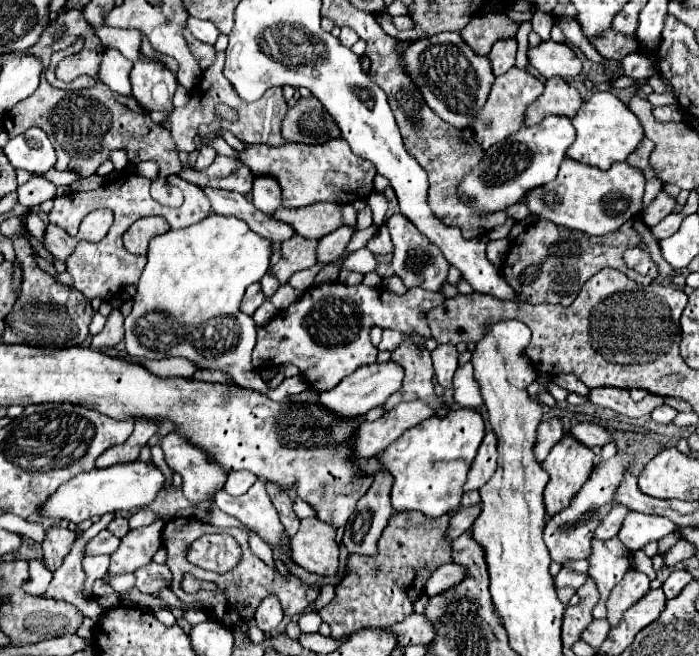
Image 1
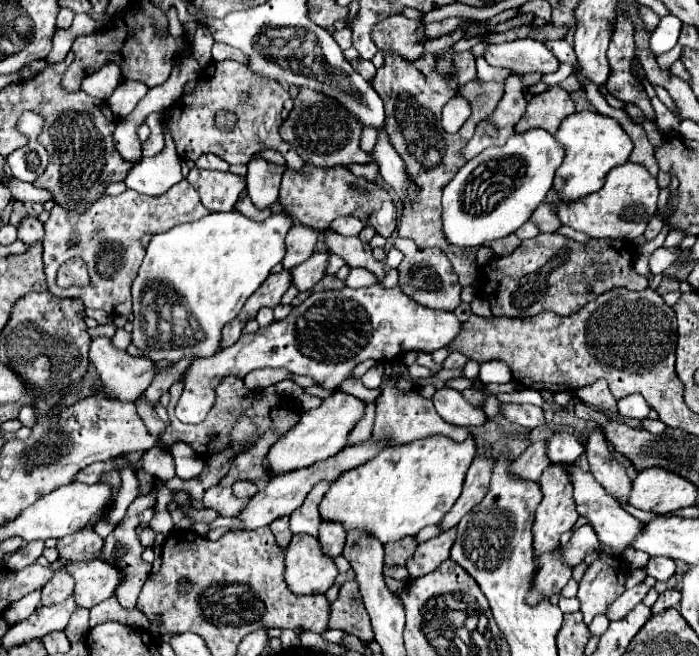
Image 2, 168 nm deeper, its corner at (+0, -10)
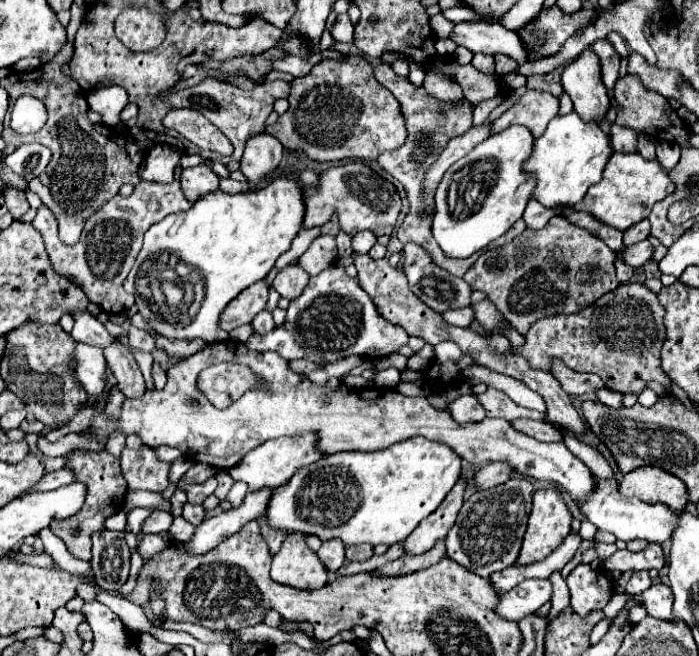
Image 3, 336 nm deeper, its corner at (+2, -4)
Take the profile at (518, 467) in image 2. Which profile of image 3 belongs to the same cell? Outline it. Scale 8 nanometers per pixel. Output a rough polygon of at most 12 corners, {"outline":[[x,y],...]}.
{"outline":[[492,462],[476,472],[478,490],[504,484],[512,476],[512,466]]}

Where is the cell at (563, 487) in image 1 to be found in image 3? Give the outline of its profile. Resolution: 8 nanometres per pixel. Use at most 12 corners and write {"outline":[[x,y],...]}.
{"outline":[[560,488],[534,492],[518,562],[546,558],[570,534]]}

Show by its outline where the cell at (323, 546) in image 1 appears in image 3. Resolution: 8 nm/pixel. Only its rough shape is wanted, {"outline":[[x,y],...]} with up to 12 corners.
{"outline":[[292,532],[272,560],[274,582],[302,590],[322,588],[328,568]]}

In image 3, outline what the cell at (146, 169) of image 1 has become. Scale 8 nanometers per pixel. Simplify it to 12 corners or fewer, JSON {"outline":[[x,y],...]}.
{"outline":[[206,164],[180,176],[186,198],[220,190],[220,176]]}

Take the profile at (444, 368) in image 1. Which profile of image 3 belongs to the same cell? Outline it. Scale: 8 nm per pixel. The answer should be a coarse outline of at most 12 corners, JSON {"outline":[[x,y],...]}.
{"outline":[[472,394],[448,402],[446,410],[460,424],[486,418]]}

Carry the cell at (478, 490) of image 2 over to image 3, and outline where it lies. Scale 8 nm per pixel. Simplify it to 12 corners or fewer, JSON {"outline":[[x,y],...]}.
{"outline":[[466,478],[404,540],[426,552],[448,534],[462,508]]}

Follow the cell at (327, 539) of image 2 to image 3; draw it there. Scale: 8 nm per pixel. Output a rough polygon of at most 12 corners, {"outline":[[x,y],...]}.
{"outline":[[322,542],[318,558],[330,572],[344,562],[344,542]]}

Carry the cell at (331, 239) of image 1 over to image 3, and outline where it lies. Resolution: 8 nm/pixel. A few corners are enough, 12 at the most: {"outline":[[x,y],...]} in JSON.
{"outline":[[300,264],[276,274],[272,288],[294,300],[306,288],[308,272]]}

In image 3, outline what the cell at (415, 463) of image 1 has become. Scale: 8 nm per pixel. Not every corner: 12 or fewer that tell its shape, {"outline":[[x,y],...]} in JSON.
{"outline":[[416,436],[298,470],[272,528],[396,544],[462,458]]}

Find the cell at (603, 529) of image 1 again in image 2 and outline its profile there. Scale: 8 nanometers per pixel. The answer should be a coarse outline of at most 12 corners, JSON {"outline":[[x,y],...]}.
{"outline":[[590,524],[574,528],[562,546],[562,562],[576,566],[598,550]]}

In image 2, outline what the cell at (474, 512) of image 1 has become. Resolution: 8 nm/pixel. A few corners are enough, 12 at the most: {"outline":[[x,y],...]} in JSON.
{"outline":[[456,528],[418,544],[406,562],[412,578],[448,560]]}

